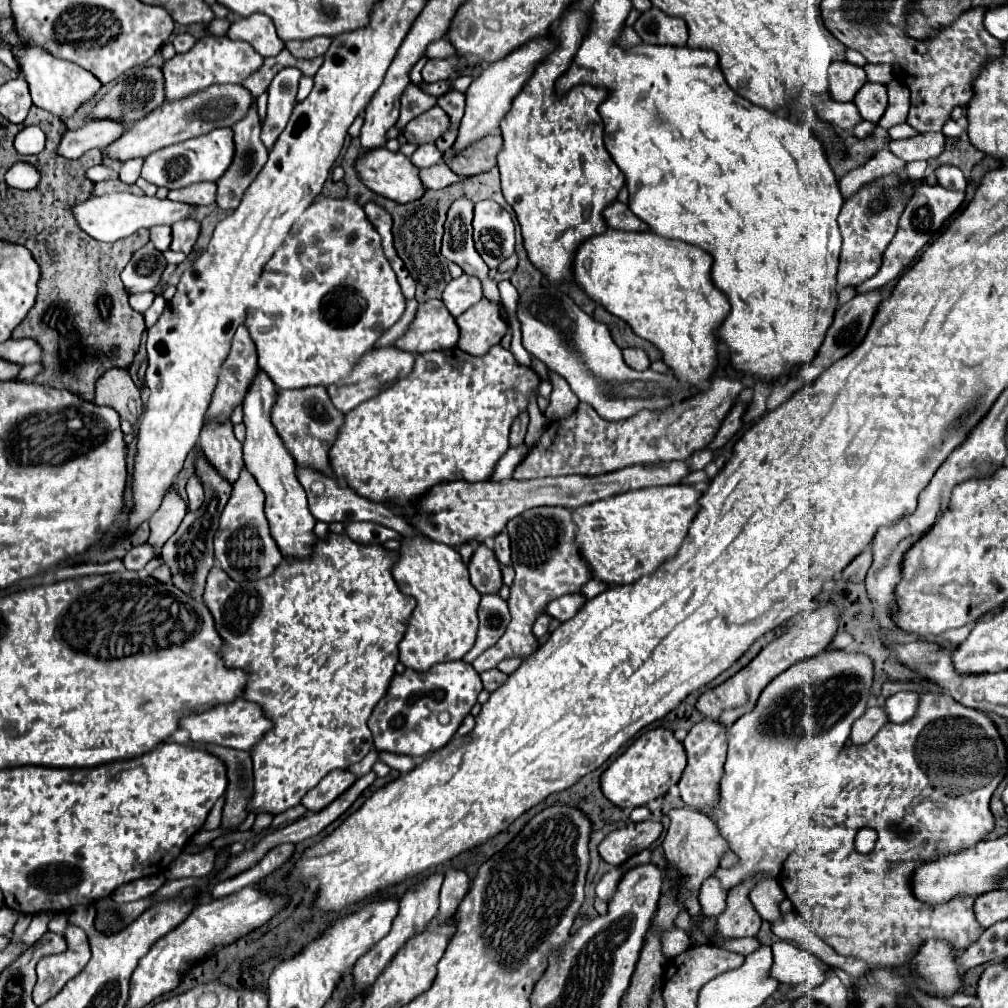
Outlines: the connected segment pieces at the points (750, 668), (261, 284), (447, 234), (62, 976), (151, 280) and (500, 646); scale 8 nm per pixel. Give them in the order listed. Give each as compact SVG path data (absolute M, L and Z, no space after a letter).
M824 604L822 608L818 610L812 610L812 612L806 612L806 614L800 614L794 618L794 624L790 626L790 630L772 640L746 668L742 668L738 674L734 674L732 678L728 678L726 682L722 682L718 688L712 688L712 690L706 690L698 702L696 702L696 708L698 712L704 716L704 718L710 718L710 720L718 720L722 722L724 726L732 726L742 714L750 712L754 706L756 706L756 700L760 696L760 692L784 670L788 670L790 666L794 666L796 662L800 660L806 660L810 656L816 656L820 654L822 650L828 648L828 644L832 642L834 634L838 630L838 608L834 604Z
M318 196L300 220L294 222L286 240L266 262L256 286L246 298L244 326L254 340L258 366L270 376L276 388L330 386L352 372L362 354L402 316L406 300L396 274L382 252L382 238L366 218L362 206L348 198Z
M458 198L454 200L454 204L450 204L448 208L448 214L446 214L446 224L444 224L444 240L442 240L442 254L446 260L450 262L456 262L466 274L470 276L476 276L480 282L482 282L482 292L484 292L484 298L498 304L500 310L502 310L502 318L506 320L506 324L510 326L510 320L508 320L508 312L506 308L502 306L502 298L500 298L500 292L498 292L498 284L490 278L488 274L488 266L484 264L484 260L478 256L478 252L474 250L474 242L472 242L472 216L474 216L474 204L468 200L468 198Z
M68 924L64 938L68 940L68 950L64 954L46 956L36 966L37 982L32 999L37 1007L54 998L64 988L64 984L72 980L90 960L90 946L82 928Z
M150 242L140 248L122 272L122 282L126 290L154 290L166 268L162 252L158 252Z
M540 506L526 510L524 514L508 522L508 536L512 540L512 568L516 572L516 580L508 600L512 620L504 636L472 662L476 672L492 670L498 666L498 662L506 658L530 656L538 648L536 638L532 634L532 624L538 618L538 614L546 608L550 600L578 592L590 580L590 570L582 556L578 554L574 534L576 526L572 522L572 512L568 508Z

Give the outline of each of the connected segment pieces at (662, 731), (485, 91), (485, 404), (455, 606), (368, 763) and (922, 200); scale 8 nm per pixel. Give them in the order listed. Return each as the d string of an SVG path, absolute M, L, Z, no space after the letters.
M652 728L644 732L636 742L618 756L600 778L604 796L618 808L638 808L650 800L664 796L670 786L678 784L682 770L686 768L686 752L682 742L674 738L674 732L668 728Z
M538 38L528 42L526 46L514 50L512 54L508 54L506 58L486 66L482 70L482 74L470 84L468 92L466 92L466 112L460 124L460 132L458 132L458 140L452 146L454 150L462 150L466 146L470 146L472 142L492 134L498 130L500 120L506 116L506 112L510 110L510 104L514 100L514 96L524 88L524 84L528 82L528 78L532 76L534 68L538 66L538 62L548 56L552 50L556 48L556 44L550 38Z
M496 344L494 348L490 348L484 356L470 356L458 348L452 348L452 350L446 350L446 352L426 352L426 354L418 354L416 356L416 362L414 362L414 370L398 380L396 384L392 384L390 388L386 388L384 392L380 392L378 396L374 396L372 400L366 400L362 402L358 408L354 408L352 412L348 412L344 416L344 424L328 452L328 458L330 458L330 468L332 468L332 474L338 478L338 480L344 480L350 488L354 488L354 492L358 492L358 496L362 498L368 498L368 500L374 500L374 502L380 502L380 504L396 504L400 508L404 508L404 512L408 516L414 516L414 504L426 494L432 490L432 486L436 484L442 484L442 482L452 482L452 480L466 480L466 482L484 482L492 476L494 472L494 466L496 462L500 460L500 456L508 450L508 434L510 434L510 424L512 420L522 412L526 410L528 406L528 394L530 392L536 392L538 390L538 374L532 370L532 368L526 368L526 366L518 366L514 356L510 354L510 350L504 350L500 344Z
M414 528L414 536L404 536L402 540L392 576L404 594L416 598L416 608L406 622L408 630L398 646L400 662L412 670L424 672L438 662L462 660L476 640L480 594L470 584L468 568L460 554L446 544L426 538Z
M370 750L370 754L368 756L364 756L360 762L356 762L350 770L356 774L356 776L364 776L364 774L368 774L370 770L372 770L372 764L378 760L378 752L376 750Z
M922 182L912 198L908 200L902 216L900 216L900 222L898 222L898 232L894 236L894 240L890 242L890 246L886 248L884 252L884 262L880 266L880 272L876 276L872 276L870 280L866 280L862 286L858 286L856 290L862 294L862 292L868 292L868 290L876 290L876 288L882 288L884 284L888 284L890 280L898 278L902 274L902 270L914 260L914 256L934 238L934 234L942 228L942 224L958 210L958 206L962 204L964 200L964 192L958 192L958 190L950 190L950 188L942 188L940 184L936 186L928 186L926 182Z

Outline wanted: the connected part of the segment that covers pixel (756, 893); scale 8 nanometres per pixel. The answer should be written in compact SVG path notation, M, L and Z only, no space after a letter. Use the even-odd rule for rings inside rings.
M768 878L768 880L760 880L752 892L750 892L750 902L754 904L756 912L760 914L760 918L768 920L768 922L774 922L774 920L780 920L780 902L784 900L784 892L782 892L782 886L774 880L774 878Z

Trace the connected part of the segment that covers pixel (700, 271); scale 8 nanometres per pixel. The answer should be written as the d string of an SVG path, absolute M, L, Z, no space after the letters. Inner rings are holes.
M608 228L604 234L592 236L578 246L572 260L572 276L592 302L600 302L612 316L630 324L634 334L660 348L664 362L678 380L700 386L718 366L716 330L728 316L728 300L710 280L712 262L714 260L706 250L690 246L688 242L660 238L652 232Z

